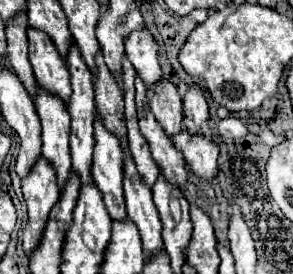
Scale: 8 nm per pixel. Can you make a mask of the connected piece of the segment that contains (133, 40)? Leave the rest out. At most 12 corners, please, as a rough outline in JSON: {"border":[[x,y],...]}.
{"border":[[147,28],[125,36],[125,54],[147,88],[161,80]]}

